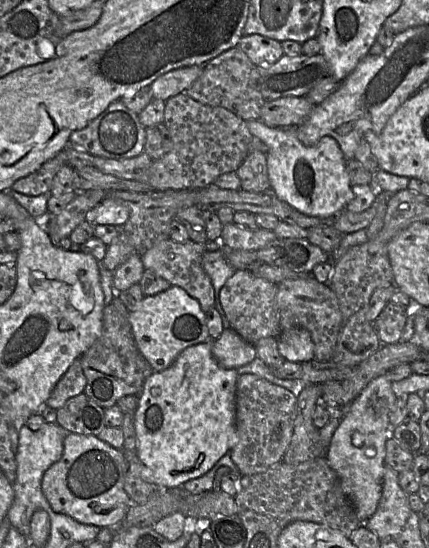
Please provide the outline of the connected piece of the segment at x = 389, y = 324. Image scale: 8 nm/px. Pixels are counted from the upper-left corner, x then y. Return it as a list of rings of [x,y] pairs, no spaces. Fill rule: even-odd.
[[[389,301],[372,326],[382,344],[395,344],[401,339],[406,319],[406,307]]]

